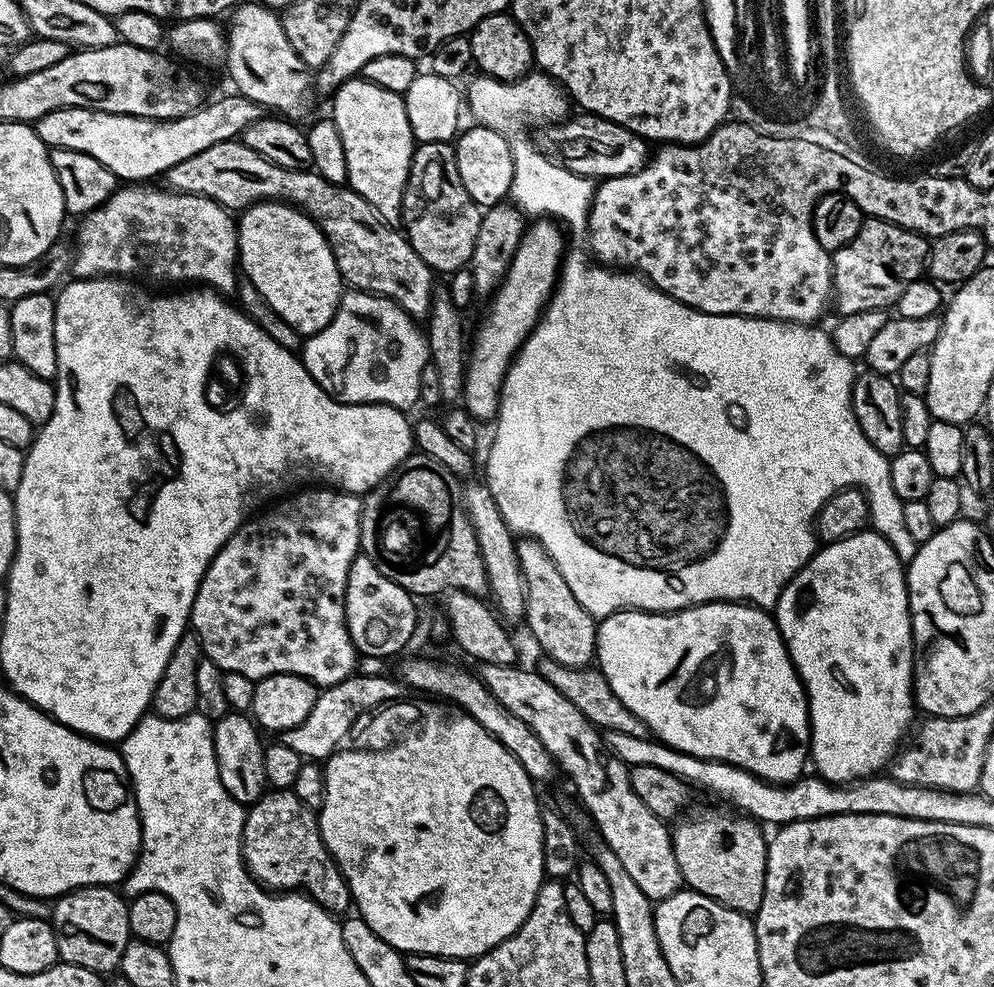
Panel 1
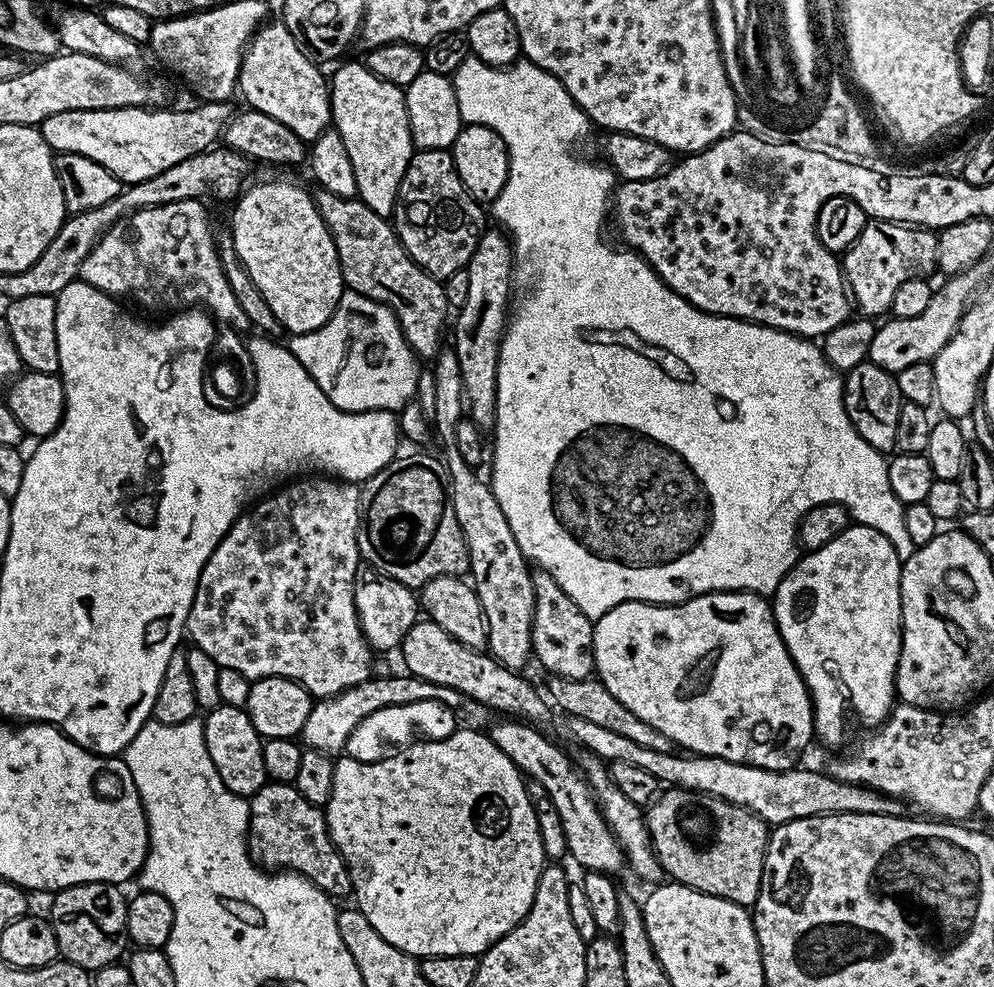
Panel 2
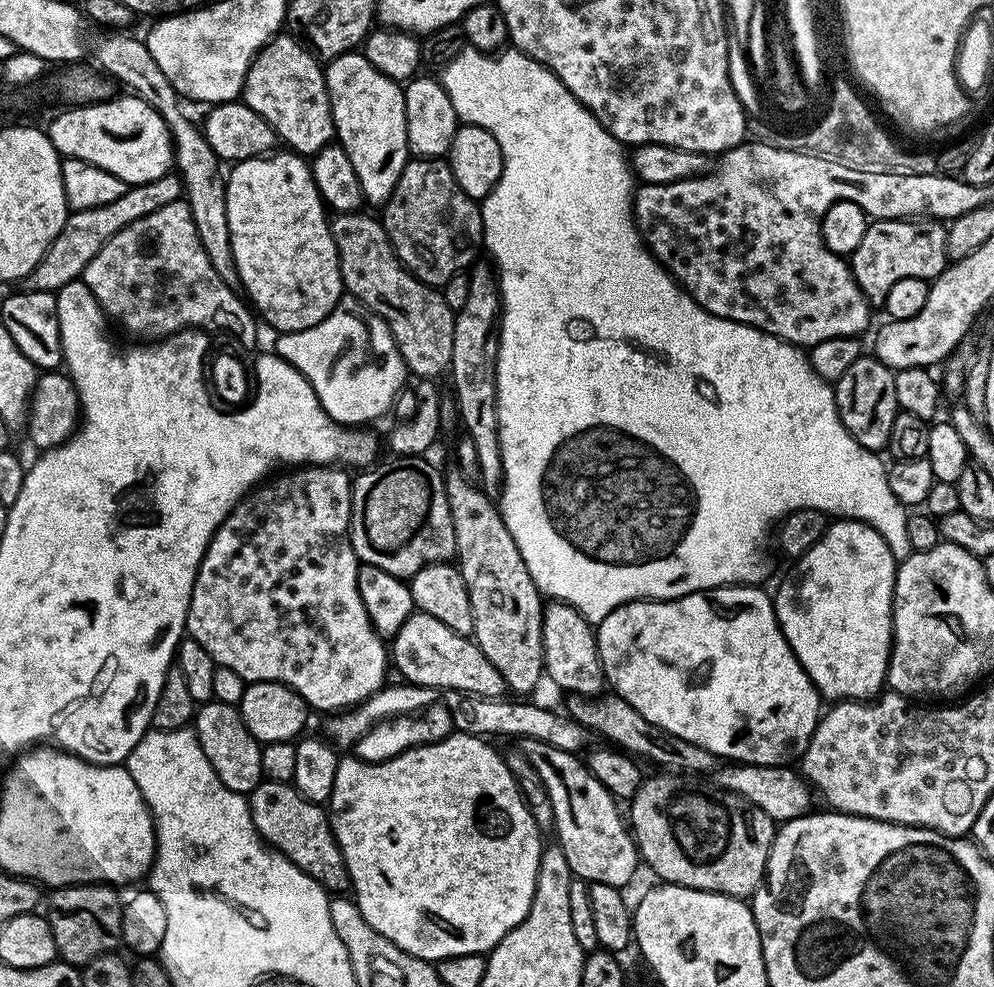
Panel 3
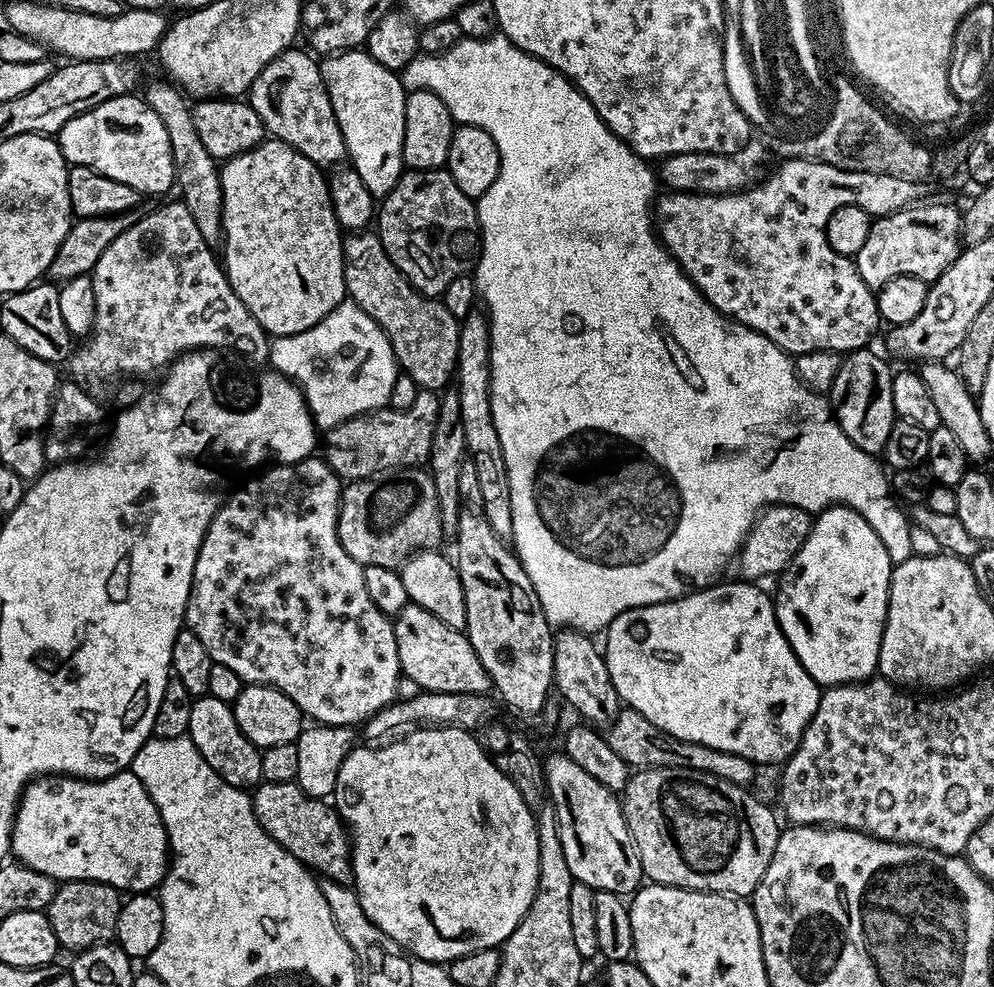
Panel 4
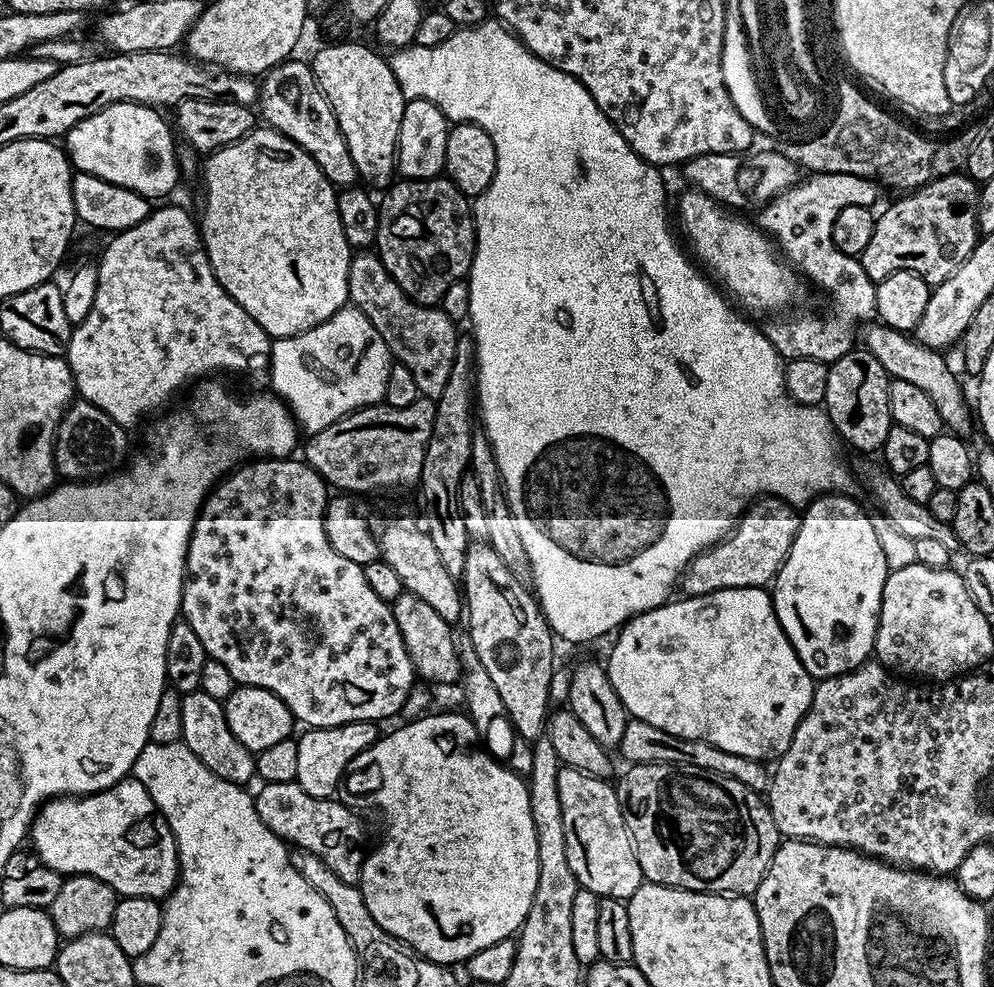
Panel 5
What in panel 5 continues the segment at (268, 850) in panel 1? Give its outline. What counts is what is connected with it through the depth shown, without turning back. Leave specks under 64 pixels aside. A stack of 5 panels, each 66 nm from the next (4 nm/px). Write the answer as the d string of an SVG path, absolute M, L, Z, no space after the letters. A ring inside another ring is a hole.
M295 780L261 783L259 787L254 792L258 818L266 822L275 836L293 849L322 858L322 862L326 862L326 866L330 866L330 870L334 870L342 882L359 885L366 847L364 824L357 809L349 808L339 798L314 798L306 794L306 790L302 790Z

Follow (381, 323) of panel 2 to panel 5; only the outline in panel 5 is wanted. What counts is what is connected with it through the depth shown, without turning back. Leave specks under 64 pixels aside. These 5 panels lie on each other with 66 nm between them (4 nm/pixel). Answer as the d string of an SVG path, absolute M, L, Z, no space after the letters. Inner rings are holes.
M345 306L331 318L297 336L273 339L271 391L288 405L297 425L308 434L325 430L360 408L384 400L389 368L394 360L388 344L362 310Z

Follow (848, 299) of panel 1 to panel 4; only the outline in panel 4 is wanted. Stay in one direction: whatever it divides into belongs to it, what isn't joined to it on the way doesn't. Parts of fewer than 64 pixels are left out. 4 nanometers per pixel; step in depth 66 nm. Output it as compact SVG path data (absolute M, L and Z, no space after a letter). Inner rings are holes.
M916 202L888 216L873 219L870 234L866 234L866 242L854 258L854 270L860 275L865 289L879 290L899 276L913 276L931 282L956 261L956 255L962 250L961 209L952 204L924 203Z

